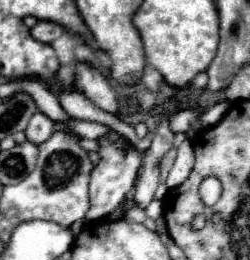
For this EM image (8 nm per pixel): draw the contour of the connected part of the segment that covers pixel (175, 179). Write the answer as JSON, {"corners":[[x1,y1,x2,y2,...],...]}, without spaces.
{"corners":[[186,140,178,146,178,154,176,154,174,166,166,178,166,186,170,186,170,188,180,186,188,178,192,166,194,166,194,150,192,150,192,142]]}

